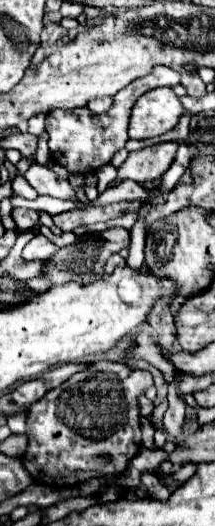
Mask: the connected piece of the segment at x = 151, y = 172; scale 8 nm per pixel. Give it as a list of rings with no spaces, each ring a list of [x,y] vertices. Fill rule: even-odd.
[[[165,141],[129,153],[127,161],[119,167],[119,179],[133,179],[137,183],[161,179],[163,173],[171,167],[177,147],[177,141]]]

